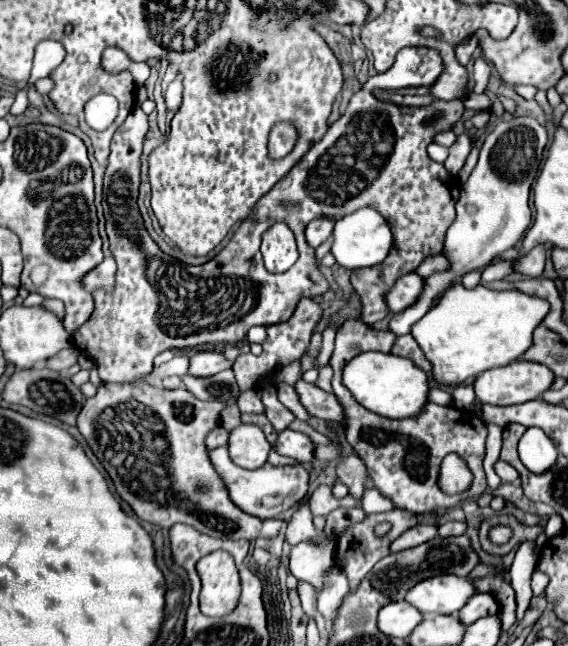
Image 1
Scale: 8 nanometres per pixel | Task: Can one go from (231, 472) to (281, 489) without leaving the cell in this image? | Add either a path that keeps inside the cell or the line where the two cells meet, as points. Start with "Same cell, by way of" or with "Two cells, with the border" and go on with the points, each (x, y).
Same cell, by way of (265, 483)

